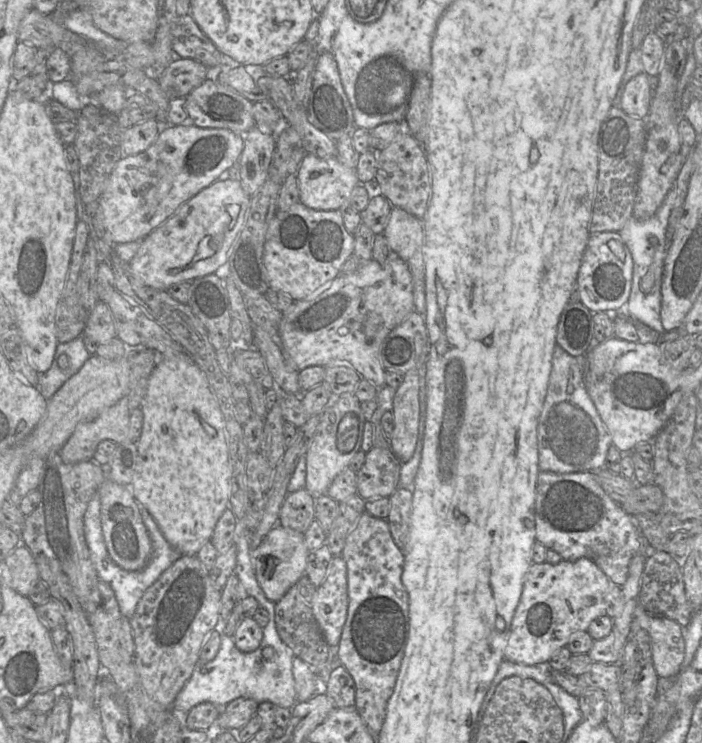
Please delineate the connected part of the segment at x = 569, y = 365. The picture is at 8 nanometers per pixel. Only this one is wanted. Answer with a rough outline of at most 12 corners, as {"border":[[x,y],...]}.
{"border":[[557,344],[539,417],[540,471],[606,467],[610,433],[581,360]]}

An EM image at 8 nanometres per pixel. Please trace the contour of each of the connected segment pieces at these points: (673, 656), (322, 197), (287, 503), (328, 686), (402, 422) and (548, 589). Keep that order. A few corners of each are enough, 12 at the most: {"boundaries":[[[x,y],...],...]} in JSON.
{"boundaries":[[[649,614],[658,677],[677,676],[686,650],[683,627]],[[307,154],[296,172],[299,201],[314,210],[348,206],[360,184],[337,157]],[[306,488],[288,493],[278,524],[304,534],[315,519]],[[341,664],[327,674],[323,691],[335,708],[353,708],[356,685]],[[419,369],[393,399],[389,440],[401,463],[415,451],[420,423]],[[590,559],[532,563],[504,660],[548,664],[606,615]]]}

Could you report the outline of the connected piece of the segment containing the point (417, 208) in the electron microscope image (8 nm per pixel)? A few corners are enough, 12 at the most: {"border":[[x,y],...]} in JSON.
{"border":[[403,133],[377,152],[392,207],[424,218],[431,197],[422,146]]}

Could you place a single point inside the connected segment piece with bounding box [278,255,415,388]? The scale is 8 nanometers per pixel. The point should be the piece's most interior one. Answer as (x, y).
(345, 325)

